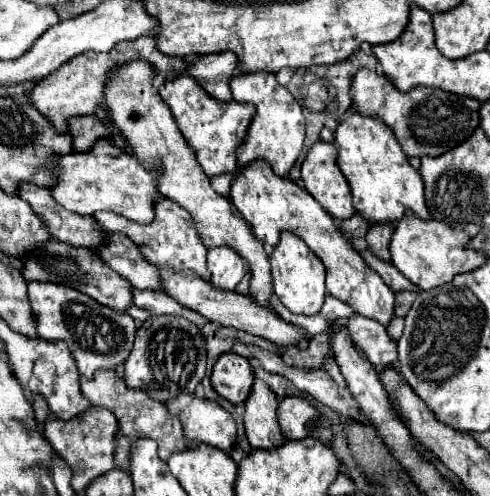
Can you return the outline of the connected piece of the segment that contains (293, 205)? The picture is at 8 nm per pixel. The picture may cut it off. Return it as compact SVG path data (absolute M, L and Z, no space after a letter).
M252 161L252 165L242 167L232 179L230 201L238 213L252 225L254 235L266 245L278 245L280 231L290 231L298 235L314 255L326 267L326 291L344 303L348 303L358 315L370 317L388 325L394 315L394 291L382 281L382 277L372 271L364 259L354 251L350 241L334 227L334 219L320 209L320 203L298 183L288 177L280 177L272 171L266 161Z

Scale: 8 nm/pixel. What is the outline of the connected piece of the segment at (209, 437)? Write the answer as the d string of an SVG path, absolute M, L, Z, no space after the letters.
M180 393L180 397L168 401L166 407L180 419L188 441L204 441L230 453L236 439L236 423L216 401L200 399L192 393Z

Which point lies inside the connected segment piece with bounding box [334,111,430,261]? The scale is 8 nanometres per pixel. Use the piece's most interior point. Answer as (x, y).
(384, 185)

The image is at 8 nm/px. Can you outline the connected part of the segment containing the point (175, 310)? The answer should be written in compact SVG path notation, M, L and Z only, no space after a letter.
M132 289L132 301L136 307L148 311L150 315L178 315L188 319L190 323L202 327L206 323L204 317L200 317L196 311L186 309L182 305L178 305L174 299L170 299L166 293L162 291L140 291L140 289Z

